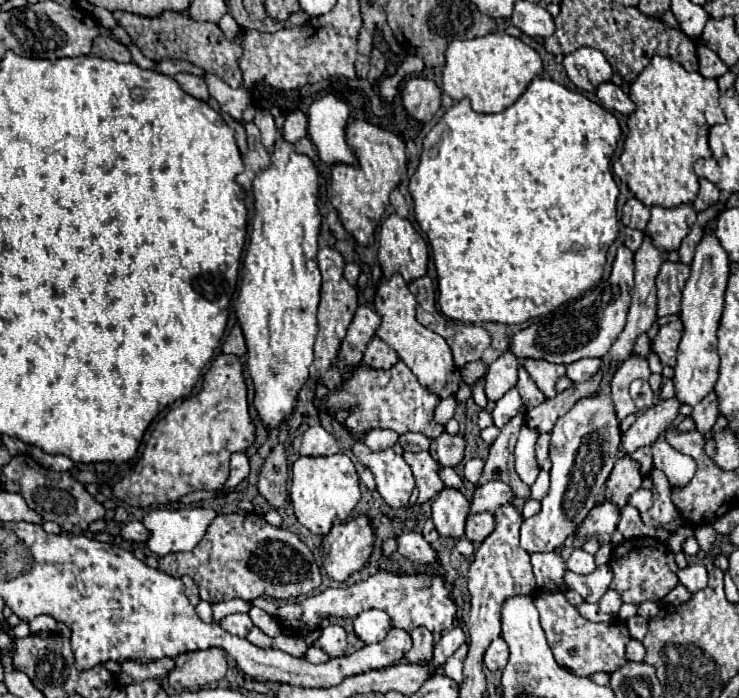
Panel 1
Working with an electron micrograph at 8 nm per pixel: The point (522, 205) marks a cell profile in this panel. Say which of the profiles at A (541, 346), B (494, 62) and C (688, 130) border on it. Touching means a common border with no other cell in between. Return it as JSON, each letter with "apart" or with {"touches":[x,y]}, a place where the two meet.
{"A":{"touches":[569,301]},"B":{"touches":[501,110]},"C":{"touches":[613,173]}}

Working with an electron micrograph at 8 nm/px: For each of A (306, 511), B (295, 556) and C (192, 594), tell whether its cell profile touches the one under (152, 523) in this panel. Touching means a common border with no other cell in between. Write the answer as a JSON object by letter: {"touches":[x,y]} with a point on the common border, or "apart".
{"A":"apart","B":{"touches":[196,545]},"C":"apart"}

